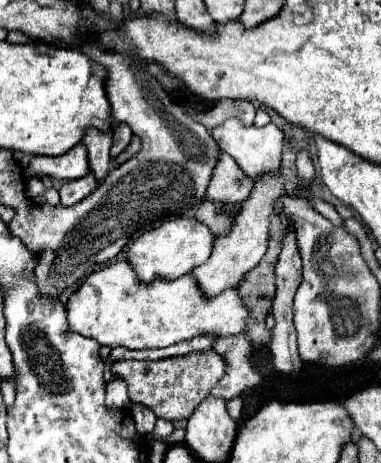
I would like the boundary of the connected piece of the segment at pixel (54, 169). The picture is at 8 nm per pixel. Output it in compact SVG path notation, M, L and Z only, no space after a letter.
M77 146L73 150L69 150L69 154L57 156L57 158L41 158L41 156L33 156L27 172L33 174L47 174L51 178L61 178L61 180L75 180L75 178L83 178L89 172L89 164L87 164L87 154L85 154L85 146Z

